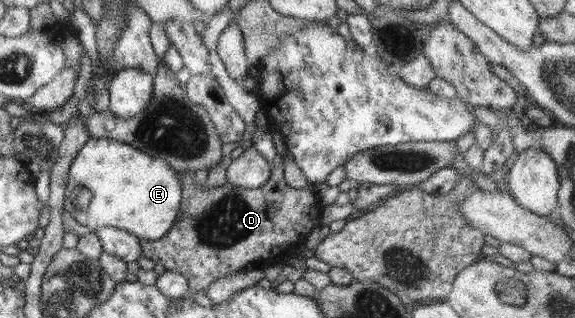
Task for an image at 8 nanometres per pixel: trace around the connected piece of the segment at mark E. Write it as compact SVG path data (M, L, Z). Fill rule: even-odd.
M89 137L87 141L68 171L63 204L65 210L74 220L92 230L105 226L119 228L144 242L162 238L173 225L182 200L177 171L170 169L164 160L146 155L119 140Z

